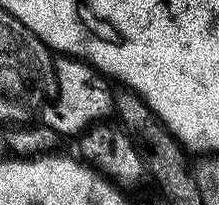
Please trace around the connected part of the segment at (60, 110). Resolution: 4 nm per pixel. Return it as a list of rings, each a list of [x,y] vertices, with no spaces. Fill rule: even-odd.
[[[65,55],[54,62],[56,75],[56,99],[40,114],[41,124],[53,129],[62,139],[77,138],[85,129],[107,120],[113,112],[113,92],[106,89],[107,78],[86,61]]]

